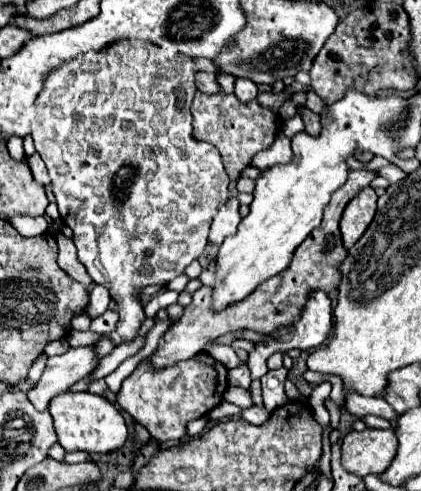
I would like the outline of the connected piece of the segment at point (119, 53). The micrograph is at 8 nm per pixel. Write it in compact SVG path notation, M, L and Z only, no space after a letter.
M116 40L108 46L104 46L102 50L92 50L90 58L76 58L76 60L62 62L56 68L52 68L42 82L40 96L34 102L36 120L32 122L32 132L30 132L34 138L36 152L42 156L42 160L48 166L48 174L52 178L52 192L56 196L60 216L66 222L66 226L70 226L74 232L72 240L78 248L80 262L86 266L88 274L92 276L92 280L96 284L104 284L106 288L110 288L112 298L118 302L120 322L116 324L116 332L126 342L132 342L138 336L140 326L146 320L146 312L144 312L142 304L138 302L136 288L138 286L166 284L170 280L174 280L176 276L180 276L184 272L184 268L194 258L198 258L202 254L202 250L208 242L208 228L210 228L212 216L216 214L220 202L228 200L228 184L230 184L230 178L228 178L226 168L222 164L222 156L214 148L214 144L208 144L204 140L196 140L192 136L192 112L190 110L192 110L194 94L198 92L198 88L196 88L198 68L196 68L194 60L204 56L174 54L170 50L164 50L156 44L152 44L152 42L138 42L136 46L132 46L130 42L134 42L134 40Z

